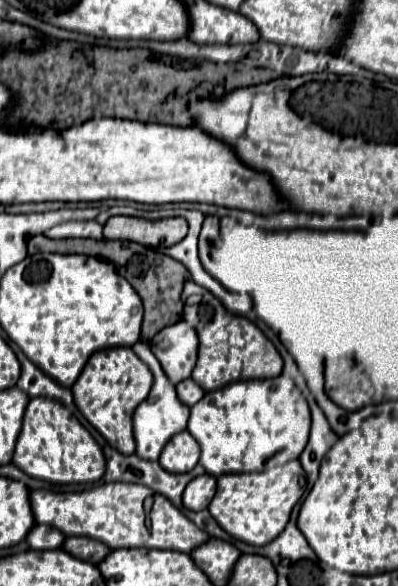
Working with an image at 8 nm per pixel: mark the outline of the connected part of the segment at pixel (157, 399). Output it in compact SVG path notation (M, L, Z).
M138 341L132 351L150 367L152 375L154 375L154 385L152 391L148 395L148 399L144 399L138 409L134 411L134 439L136 439L136 455L142 459L150 459L156 461L164 449L164 445L168 443L168 439L180 431L186 429L188 423L188 415L190 415L190 407L186 407L174 391L174 385L170 383L170 379L166 379L158 359L152 355L150 347L144 341Z

